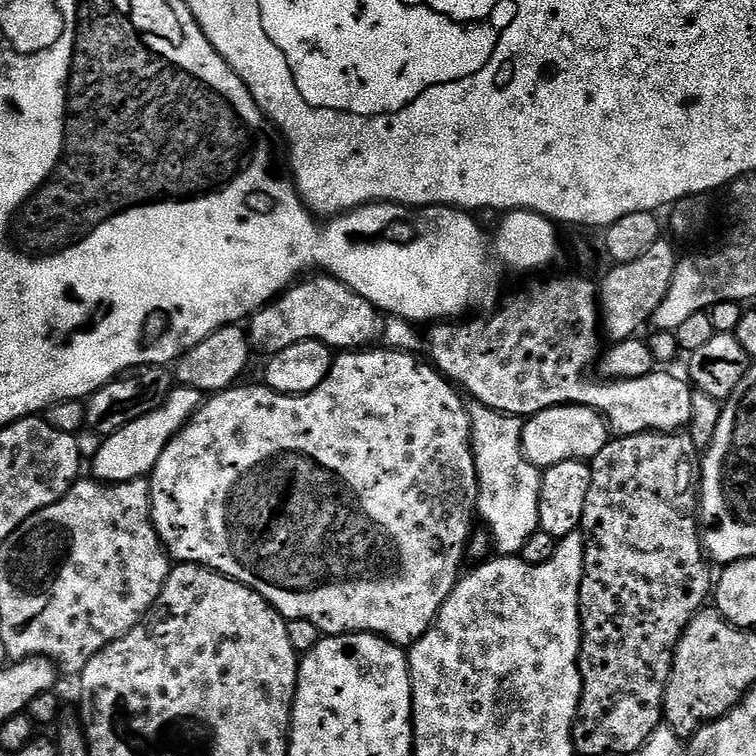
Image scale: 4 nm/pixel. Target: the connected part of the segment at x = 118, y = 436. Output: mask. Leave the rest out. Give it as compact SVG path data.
M173 387L162 407L138 418L138 422L130 422L130 426L122 426L122 430L101 443L98 454L90 461L91 475L105 484L125 484L127 480L147 477L158 458L162 458L162 450L166 450L168 443L182 431L201 403L202 394L198 390Z

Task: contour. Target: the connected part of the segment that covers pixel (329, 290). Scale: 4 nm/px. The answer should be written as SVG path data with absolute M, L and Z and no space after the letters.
M312 274L287 288L265 308L252 313L246 324L248 342L257 353L265 352L265 357L277 356L282 350L303 340L317 340L333 350L364 350L375 345L382 336L381 313L369 300L362 298L350 286L327 274Z

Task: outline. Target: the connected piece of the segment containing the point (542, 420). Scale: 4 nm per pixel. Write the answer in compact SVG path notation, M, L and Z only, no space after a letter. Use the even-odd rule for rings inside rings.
M559 404L524 420L522 450L535 468L558 466L563 460L590 462L610 439L608 421L600 413L581 404Z

